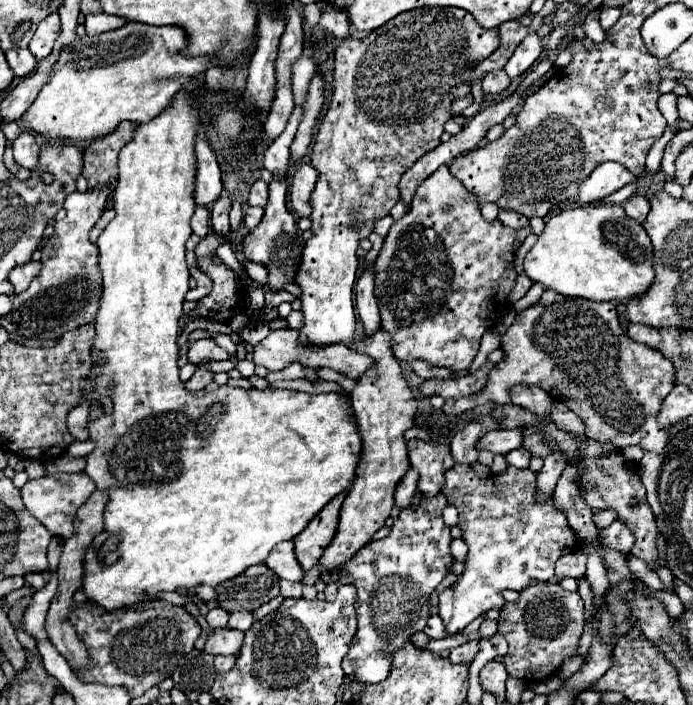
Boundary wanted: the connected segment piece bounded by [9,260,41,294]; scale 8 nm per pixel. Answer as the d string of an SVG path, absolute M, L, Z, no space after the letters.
M27 262L27 264L21 264L21 266L15 266L11 272L9 272L9 280L11 284L15 286L15 292L23 292L27 290L29 282L39 274L41 270L41 262Z

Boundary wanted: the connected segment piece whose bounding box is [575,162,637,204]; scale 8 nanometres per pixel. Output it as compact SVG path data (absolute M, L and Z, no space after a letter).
M603 162L581 184L579 194L575 196L575 202L593 204L593 202L621 190L623 186L627 186L631 182L637 182L637 176L633 172L629 172L623 164L619 164L619 162Z

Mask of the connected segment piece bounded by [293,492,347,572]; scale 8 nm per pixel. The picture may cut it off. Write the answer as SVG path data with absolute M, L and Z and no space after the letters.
M347 492L335 496L305 528L303 534L299 534L297 538L293 538L295 542L295 556L301 564L301 568L305 572L309 572L319 558L323 556L325 548L331 544L335 530L337 530L337 522L339 522L339 510L343 504Z

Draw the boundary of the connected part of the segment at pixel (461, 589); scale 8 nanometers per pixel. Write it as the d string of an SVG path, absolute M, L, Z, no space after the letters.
M455 464L445 474L445 486L443 494L449 504L453 504L459 513L457 526L463 530L463 540L469 546L469 556L465 562L465 572L459 576L459 580L447 588L439 596L439 616L445 624L445 630L449 636L455 636L463 632L477 616L485 614L489 608L503 608L505 600L499 596L501 590L523 590L533 580L553 580L555 578L555 562L573 550L577 550L579 542L575 538L575 532L567 526L567 518L563 512L555 510L553 500L545 504L535 502L535 478L537 474L531 470L519 470L509 466L507 472L489 476L481 480L475 476L471 466Z

